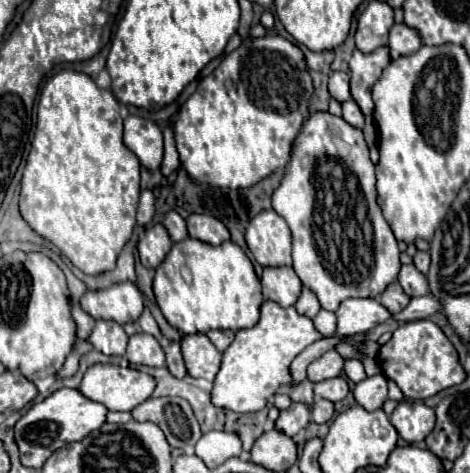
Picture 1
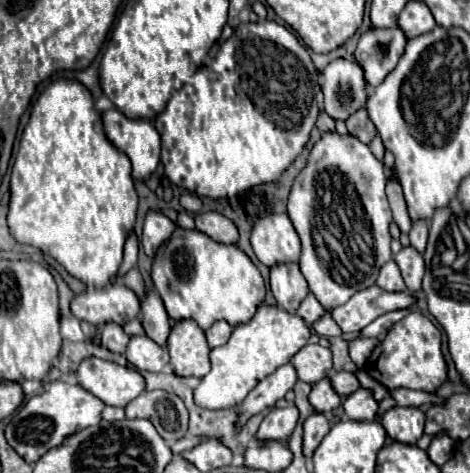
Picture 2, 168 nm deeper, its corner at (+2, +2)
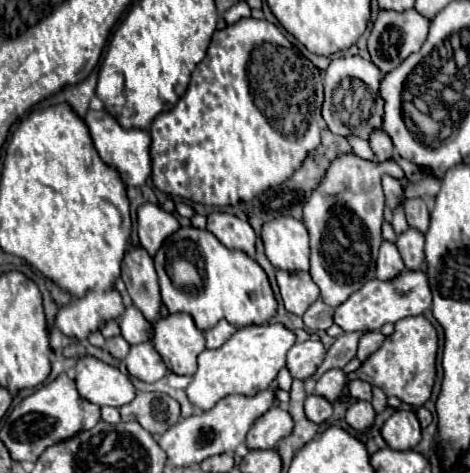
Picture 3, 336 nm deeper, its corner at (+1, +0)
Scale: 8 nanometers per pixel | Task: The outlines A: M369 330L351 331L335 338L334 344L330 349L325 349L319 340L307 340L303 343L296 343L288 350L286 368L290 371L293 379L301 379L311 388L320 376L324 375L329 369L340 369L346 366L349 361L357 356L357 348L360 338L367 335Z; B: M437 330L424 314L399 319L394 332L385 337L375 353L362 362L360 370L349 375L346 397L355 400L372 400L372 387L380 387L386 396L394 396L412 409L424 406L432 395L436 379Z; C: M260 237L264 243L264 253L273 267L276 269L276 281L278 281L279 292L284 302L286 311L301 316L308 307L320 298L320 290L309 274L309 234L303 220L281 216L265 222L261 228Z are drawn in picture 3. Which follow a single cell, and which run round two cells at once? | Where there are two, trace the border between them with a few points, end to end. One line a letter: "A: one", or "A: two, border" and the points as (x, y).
A: two, border (327, 349), (321, 365), (306, 381)
B: two, border (348, 380), (361, 377), (372, 386)
C: two, border (276, 270), (304, 270), (308, 272)

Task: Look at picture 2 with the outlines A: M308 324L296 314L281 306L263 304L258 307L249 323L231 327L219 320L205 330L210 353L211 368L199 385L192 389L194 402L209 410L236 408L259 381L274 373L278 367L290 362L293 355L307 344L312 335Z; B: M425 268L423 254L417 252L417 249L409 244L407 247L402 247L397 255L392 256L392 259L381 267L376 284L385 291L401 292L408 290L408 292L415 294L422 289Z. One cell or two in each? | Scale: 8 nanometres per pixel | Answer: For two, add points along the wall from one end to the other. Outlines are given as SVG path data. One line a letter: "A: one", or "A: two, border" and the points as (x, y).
A: two, border (233, 327), (230, 337), (223, 344), (210, 348)
B: two, border (393, 258), (400, 274), (406, 289)

